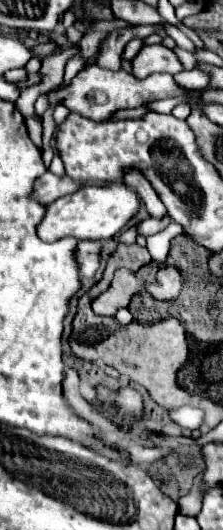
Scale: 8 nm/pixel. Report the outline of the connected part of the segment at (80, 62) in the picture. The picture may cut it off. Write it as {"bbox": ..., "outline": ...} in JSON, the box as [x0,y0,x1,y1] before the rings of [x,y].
{"bbox":[64,53,88,85],"outline":[[[76,53],[72,59],[68,59],[66,63],[66,73],[64,73],[64,85],[68,85],[68,81],[82,69],[88,65],[88,57],[84,53]]]}

